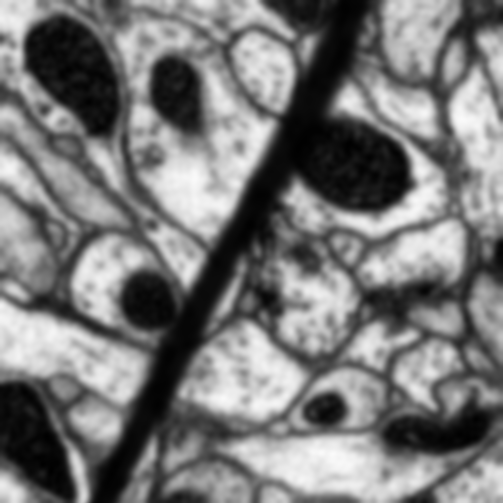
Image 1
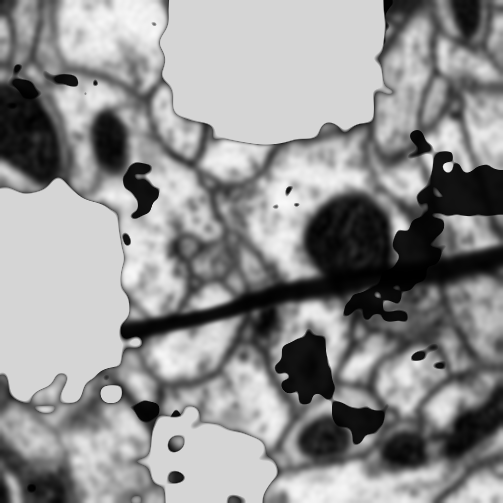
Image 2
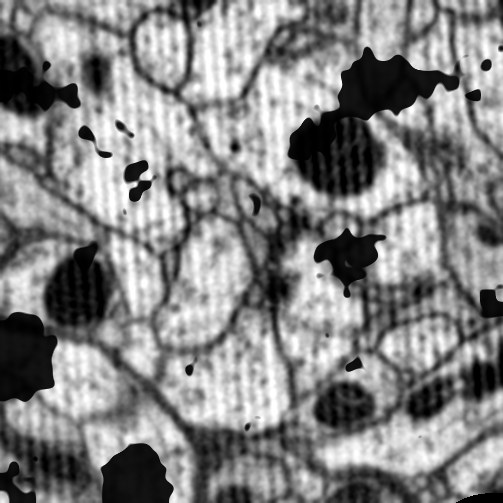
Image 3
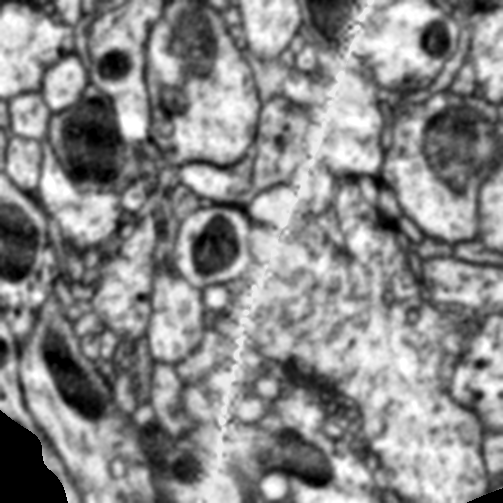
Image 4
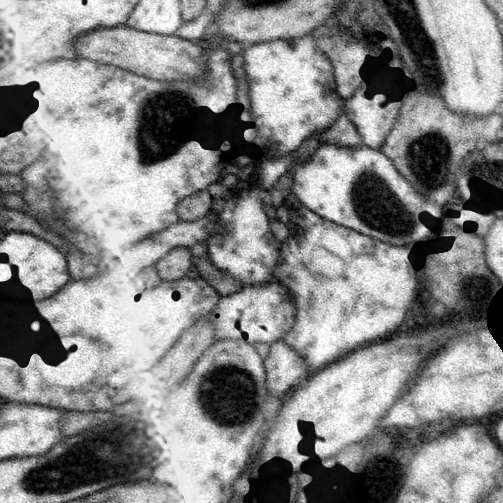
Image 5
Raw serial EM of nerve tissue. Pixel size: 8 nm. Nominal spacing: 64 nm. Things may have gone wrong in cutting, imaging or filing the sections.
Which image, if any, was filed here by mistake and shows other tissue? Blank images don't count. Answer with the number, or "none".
4

